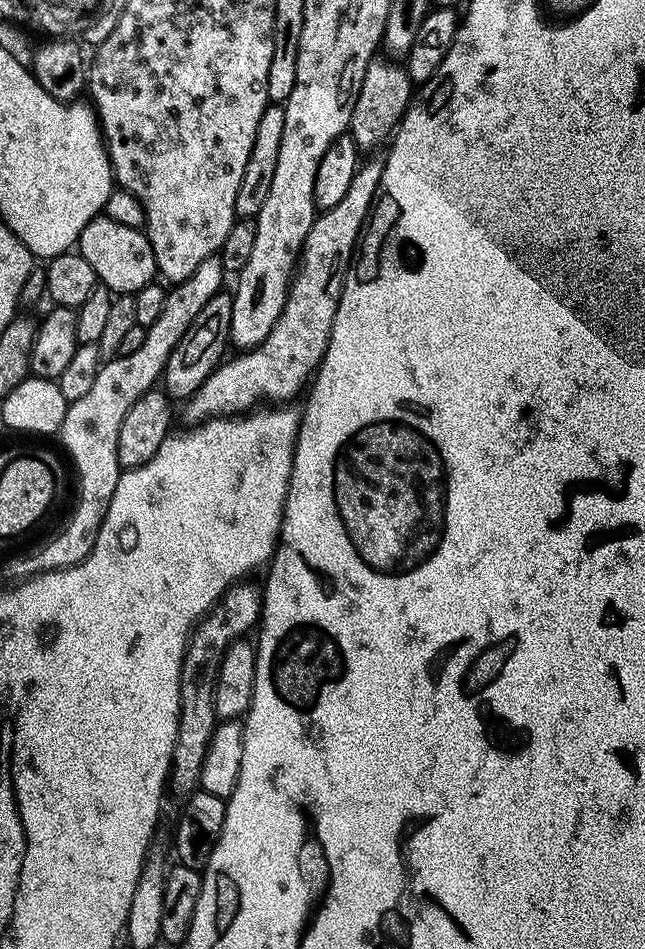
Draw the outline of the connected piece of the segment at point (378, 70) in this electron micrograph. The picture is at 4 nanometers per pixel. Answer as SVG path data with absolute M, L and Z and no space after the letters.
M384 54L372 57L372 61L366 66L362 90L358 90L358 102L354 102L354 110L348 123L348 132L361 153L375 153L372 152L375 148L383 149L391 141L404 112L412 102L413 95L414 85L403 63Z

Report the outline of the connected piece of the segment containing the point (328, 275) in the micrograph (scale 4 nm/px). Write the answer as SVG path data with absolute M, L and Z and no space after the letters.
M376 158L365 159L363 163L357 167L354 178L352 181L350 181L350 190L346 190L346 194L338 201L338 203L336 203L336 205L323 209L323 211L317 215L316 221L314 221L314 223L310 226L310 234L306 234L306 242L300 251L300 258L296 266L296 271L292 277L292 284L288 288L286 306L282 306L282 314L278 314L278 322L274 322L274 326L270 330L270 334L266 334L266 338L260 344L259 348L249 348L241 351L239 354L236 354L240 356L234 357L233 360L225 359L223 363L217 366L217 368L208 375L206 382L202 382L200 389L198 389L193 396L189 396L186 403L183 405L183 408L185 407L185 418L192 420L188 422L203 422L213 418L232 418L237 414L244 414L249 410L255 409L257 407L256 400L264 400L260 402L292 402L288 400L294 399L300 391L302 391L301 393L305 391L306 385L313 379L314 373L316 369L319 368L320 362L324 359L324 355L328 349L328 343L332 337L332 327L334 326L334 314L338 310L338 302L340 301L340 295L344 289L344 280L347 278L347 276L349 276L350 269L353 267L354 257L357 255L358 245L362 240L362 233L365 231L366 225L369 223L370 213L378 199L378 193L380 192L380 179L382 178L384 162L383 159L380 158L377 158L377 160L372 159Z

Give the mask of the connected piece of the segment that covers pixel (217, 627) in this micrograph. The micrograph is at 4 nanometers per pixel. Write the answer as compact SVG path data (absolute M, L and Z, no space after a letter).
M252 582L231 584L220 597L212 611L196 621L188 645L184 647L184 661L180 667L180 717L176 720L176 741L172 751L170 769L170 792L179 798L187 798L197 791L202 774L202 758L206 756L206 746L217 726L214 710L214 690L220 660L229 645L235 640L247 637L248 631L260 622L262 592Z

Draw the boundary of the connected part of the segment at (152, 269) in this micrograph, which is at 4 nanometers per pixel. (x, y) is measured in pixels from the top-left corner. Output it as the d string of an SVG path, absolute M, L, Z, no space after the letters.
M103 214L94 217L90 222L86 222L78 241L78 251L82 258L86 258L86 262L90 262L90 267L94 270L97 281L108 287L113 294L138 293L157 279L154 250L147 235L140 228L122 226L122 222L114 222Z

